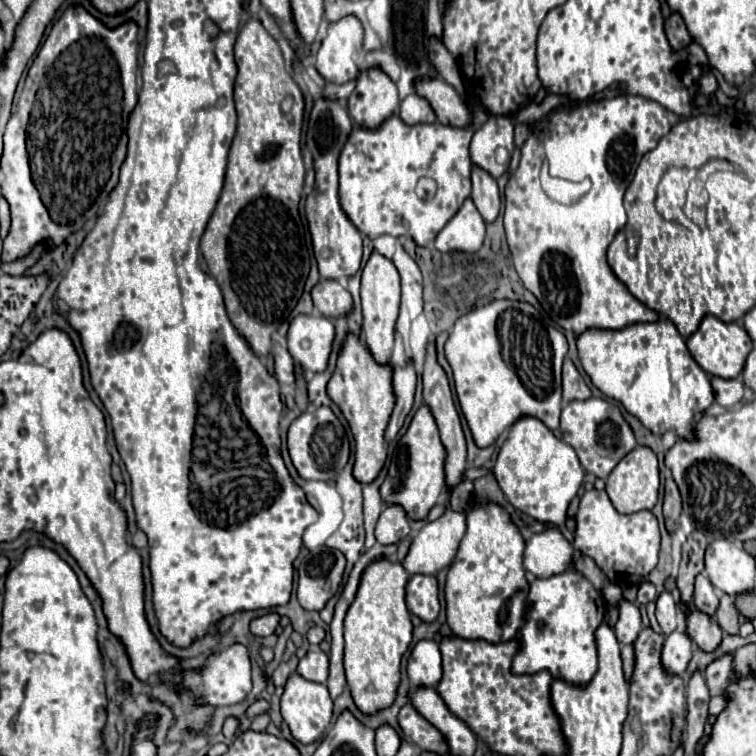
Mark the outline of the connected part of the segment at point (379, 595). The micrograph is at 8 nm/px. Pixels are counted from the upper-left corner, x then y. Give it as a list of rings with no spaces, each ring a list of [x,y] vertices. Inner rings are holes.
[[[389,558],[373,560],[361,574],[353,604],[345,616],[345,674],[353,700],[361,712],[373,714],[395,700],[401,658],[411,644],[411,612],[405,600],[409,574],[401,562]]]

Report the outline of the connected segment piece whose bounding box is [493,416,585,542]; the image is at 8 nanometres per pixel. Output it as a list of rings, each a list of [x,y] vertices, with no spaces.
[[[521,416],[509,428],[509,436],[499,448],[493,474],[513,508],[529,514],[537,522],[557,524],[565,538],[573,541],[573,533],[565,525],[567,508],[577,496],[585,472],[575,450],[567,442],[559,440],[541,420],[535,416]]]

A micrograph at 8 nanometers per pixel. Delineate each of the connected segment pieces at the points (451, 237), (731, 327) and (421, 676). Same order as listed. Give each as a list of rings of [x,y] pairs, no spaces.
[[[471,198],[463,202],[459,212],[441,228],[441,232],[435,238],[435,248],[439,252],[477,252],[485,238],[485,220],[477,212]]]
[[[705,316],[703,322],[699,324],[697,332],[693,332],[687,338],[687,348],[691,352],[691,356],[695,358],[695,362],[711,376],[719,376],[719,378],[737,378],[743,370],[745,358],[753,348],[753,342],[749,338],[749,334],[745,332],[743,326],[739,326],[739,322],[723,322],[715,316]]]
[[[419,640],[407,658],[407,674],[415,686],[437,686],[441,680],[441,652],[437,642]]]

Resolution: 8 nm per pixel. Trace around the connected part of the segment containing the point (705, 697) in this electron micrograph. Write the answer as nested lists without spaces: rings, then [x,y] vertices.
[[[697,670],[687,680],[687,734],[683,740],[683,748],[687,754],[695,752],[695,746],[703,736],[703,726],[707,720],[707,704],[709,704],[709,690],[705,684],[705,676],[701,670]]]

